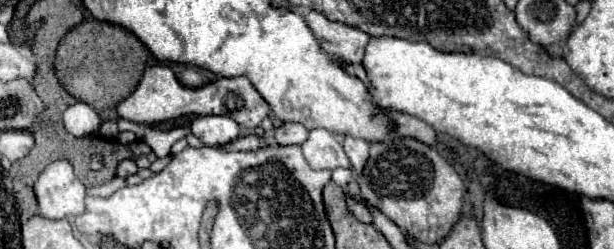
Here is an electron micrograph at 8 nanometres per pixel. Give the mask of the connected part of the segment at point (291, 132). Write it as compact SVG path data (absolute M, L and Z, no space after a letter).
M283 123L275 129L275 139L279 145L301 145L309 137L309 131L301 123Z

